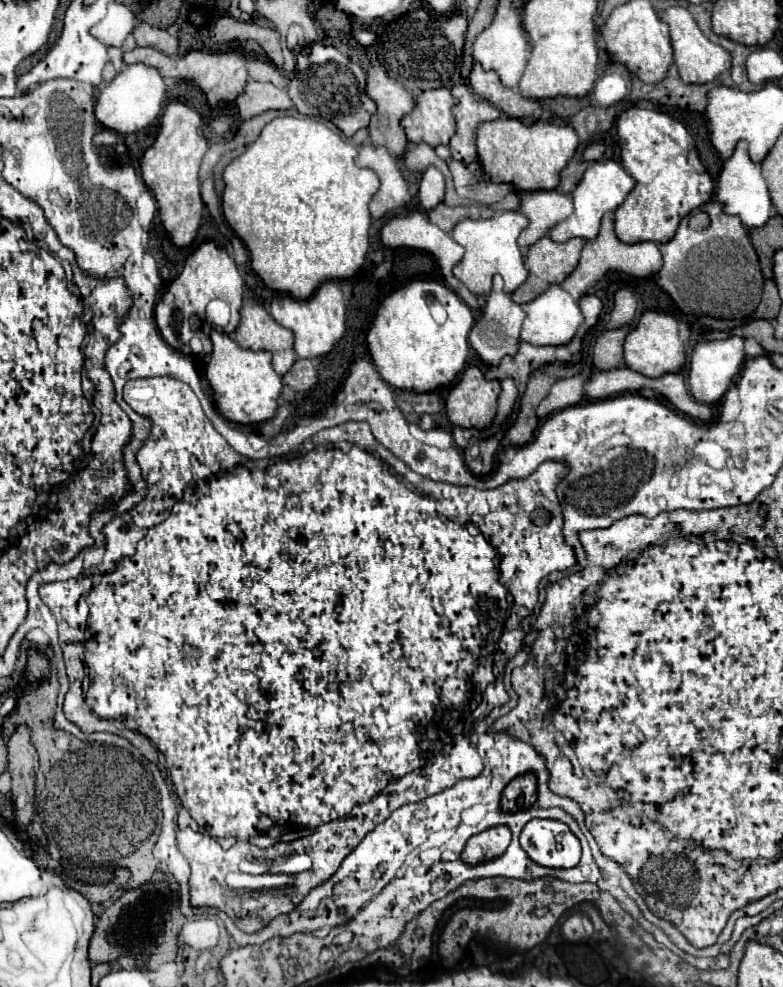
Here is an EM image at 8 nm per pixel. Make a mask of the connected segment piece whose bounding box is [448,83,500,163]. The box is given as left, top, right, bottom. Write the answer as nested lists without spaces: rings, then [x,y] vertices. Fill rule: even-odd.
[[[458,83],[452,87],[452,95],[458,99],[458,105],[452,109],[456,117],[456,133],[450,139],[450,151],[456,161],[472,163],[476,161],[476,129],[484,121],[494,121],[500,117],[500,111],[488,101],[480,99],[470,87]]]

